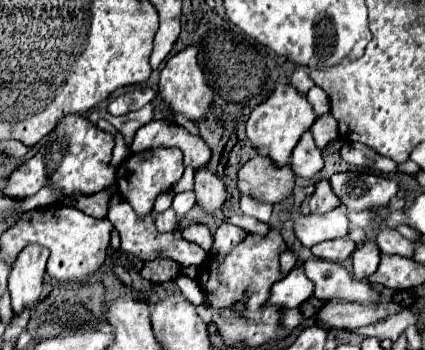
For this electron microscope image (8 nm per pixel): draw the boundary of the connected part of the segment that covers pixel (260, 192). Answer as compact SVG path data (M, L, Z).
M258 153L240 169L238 189L246 195L254 195L258 201L274 205L286 199L294 189L292 167L290 163L276 167L272 159L264 159L264 155Z

